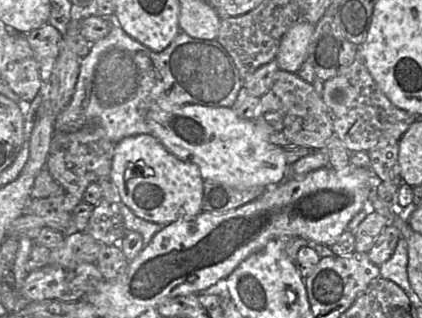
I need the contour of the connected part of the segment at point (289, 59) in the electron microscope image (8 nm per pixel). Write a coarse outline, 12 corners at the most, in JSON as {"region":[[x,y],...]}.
{"region":[[301,17],[284,34],[276,56],[296,74],[308,59],[315,24]]}

